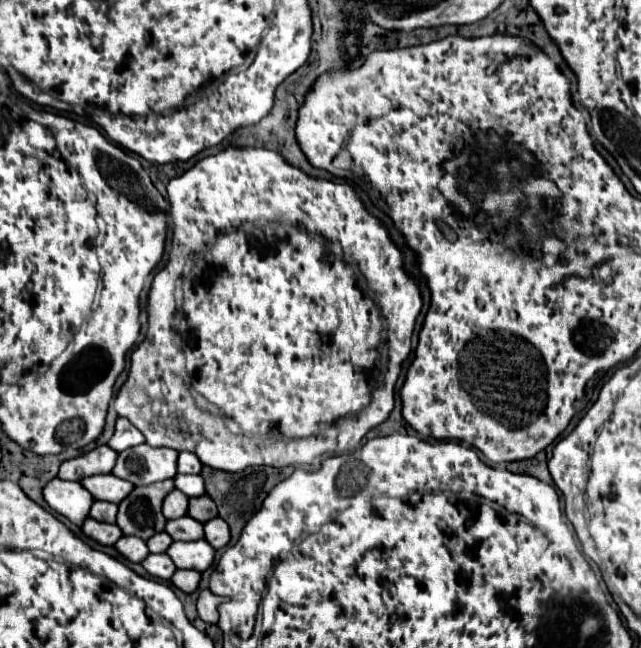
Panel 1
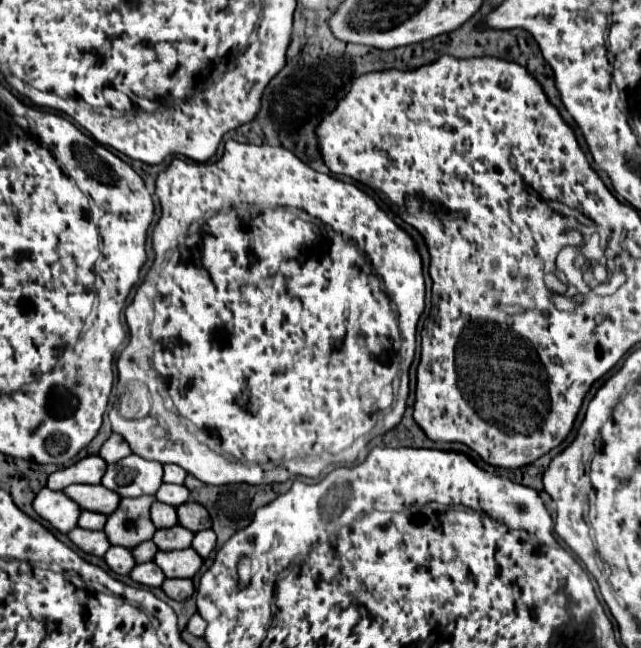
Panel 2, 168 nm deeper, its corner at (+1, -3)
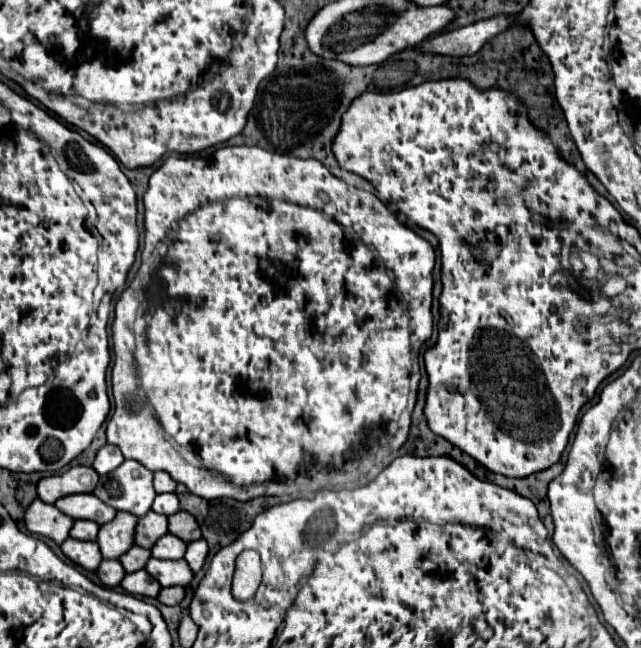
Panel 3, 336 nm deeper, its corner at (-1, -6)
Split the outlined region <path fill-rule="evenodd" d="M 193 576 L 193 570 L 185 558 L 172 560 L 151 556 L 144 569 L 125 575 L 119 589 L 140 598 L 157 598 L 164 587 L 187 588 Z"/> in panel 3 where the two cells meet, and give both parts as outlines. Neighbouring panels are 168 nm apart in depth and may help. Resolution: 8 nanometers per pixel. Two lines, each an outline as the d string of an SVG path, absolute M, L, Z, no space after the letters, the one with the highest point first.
M151 556L145 564L144 570L161 584L161 588L171 586L187 588L191 579L194 578L193 570L185 558L172 560L156 559Z
M139 569L139 571L126 574L123 581L121 581L119 589L140 598L157 598L162 588L161 584L149 572Z

